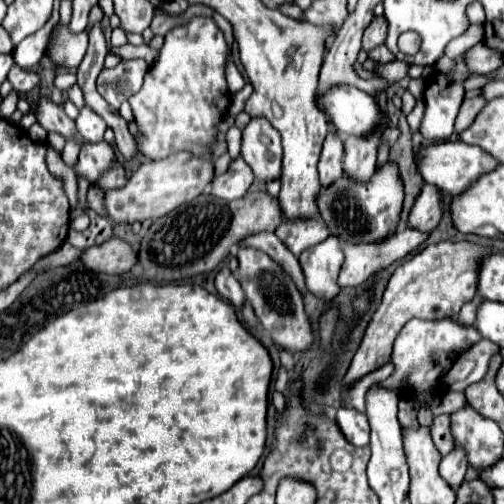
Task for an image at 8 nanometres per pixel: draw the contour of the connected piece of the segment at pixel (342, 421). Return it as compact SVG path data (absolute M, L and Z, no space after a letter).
M339 409L335 421L339 423L339 429L343 437L355 445L355 447L365 447L369 445L369 423L363 413L357 409Z

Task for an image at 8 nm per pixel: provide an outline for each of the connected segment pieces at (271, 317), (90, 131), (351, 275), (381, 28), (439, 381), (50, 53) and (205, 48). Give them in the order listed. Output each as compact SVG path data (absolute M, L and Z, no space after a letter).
M239 249L239 283L245 291L247 301L253 305L261 325L271 333L273 343L279 349L289 353L303 353L309 351L313 345L313 329L311 319L305 313L303 295L293 283L293 279L283 271L279 263L275 263L267 253L259 249Z
M89 107L81 109L75 123L77 123L77 131L83 135L85 141L89 141L89 143L103 141L103 133L105 133L107 125L105 125L105 121L101 121L101 117L97 117L97 113L93 113L93 109L89 109Z
M399 229L379 245L343 245L343 267L339 275L341 287L363 285L373 273L387 269L393 261L405 257L427 239L425 233Z
M377 17L377 19L371 21L371 25L363 33L363 49L365 51L371 51L371 49L375 49L377 45L381 45L385 41L385 37L387 37L385 25L387 23L383 21L383 17Z
M455 317L435 319L435 321L413 319L403 327L403 331L395 341L395 347L393 347L395 371L379 385L385 385L385 389L395 389L397 393L407 391L413 395L417 395L417 389L439 391L443 385L443 377L449 373L455 359L479 341L481 341L481 333L477 333L475 325L469 325L469 327L461 325Z
M59 25L51 31L45 55L55 67L77 69L87 51L87 31L71 33L69 25Z
M195 17L187 25L175 27L165 35L165 45L157 63L147 71L145 83L139 93L129 99L137 127L143 133L143 137L137 139L139 153L145 153L149 159L161 159L175 151L191 151L197 157L213 157L209 145L213 145L215 141L215 125L221 121L231 101L225 81L227 51L227 41L211 17Z

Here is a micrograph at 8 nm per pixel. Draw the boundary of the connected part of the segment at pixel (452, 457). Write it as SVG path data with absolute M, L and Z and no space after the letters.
M453 447L453 451L449 455L443 457L441 465L439 465L439 473L441 477L445 477L445 481L457 489L465 477L467 471L467 457L465 457L465 449L461 447Z

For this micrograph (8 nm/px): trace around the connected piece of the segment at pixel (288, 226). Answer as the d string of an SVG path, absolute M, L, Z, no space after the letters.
M311 217L309 221L283 221L275 229L275 235L291 249L293 255L299 255L303 249L325 241L325 237L329 237L329 229L321 217Z

